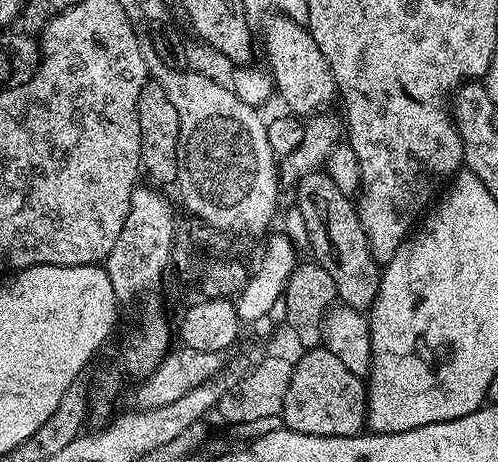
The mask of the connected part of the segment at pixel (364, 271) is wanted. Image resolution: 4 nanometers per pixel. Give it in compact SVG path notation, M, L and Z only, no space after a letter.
M324 170L306 174L295 185L294 192L294 206L302 212L306 222L311 259L333 279L336 295L345 307L360 311L369 309L376 300L381 269L368 245L366 230L362 230L357 205L338 190Z

